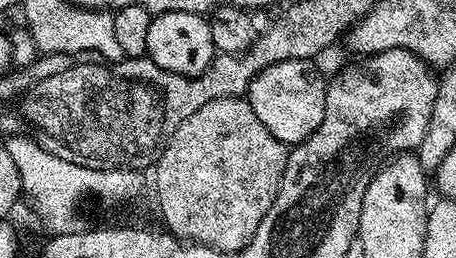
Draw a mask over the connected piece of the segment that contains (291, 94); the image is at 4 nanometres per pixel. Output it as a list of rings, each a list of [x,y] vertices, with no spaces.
[[[312,60],[275,62],[258,74],[248,87],[247,100],[255,115],[259,115],[259,123],[286,147],[300,145],[317,130],[319,123],[323,123],[327,81],[313,65]]]

